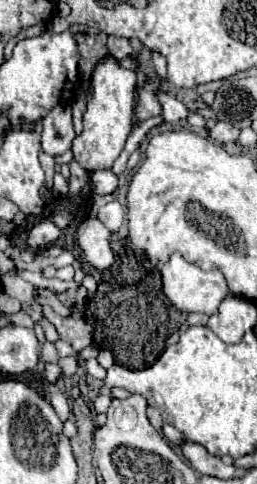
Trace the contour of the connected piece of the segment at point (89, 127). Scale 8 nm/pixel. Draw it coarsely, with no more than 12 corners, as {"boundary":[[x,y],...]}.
{"boundary":[[112,54],[92,72],[84,132],[86,170],[112,168],[134,118],[136,72]]}

